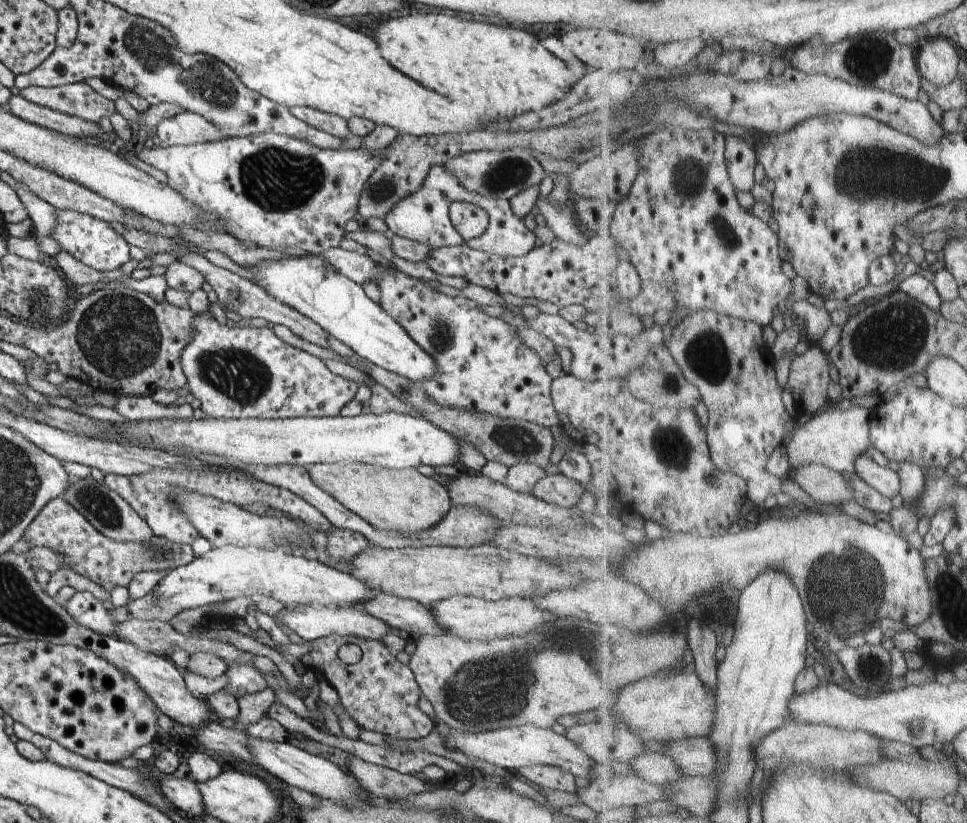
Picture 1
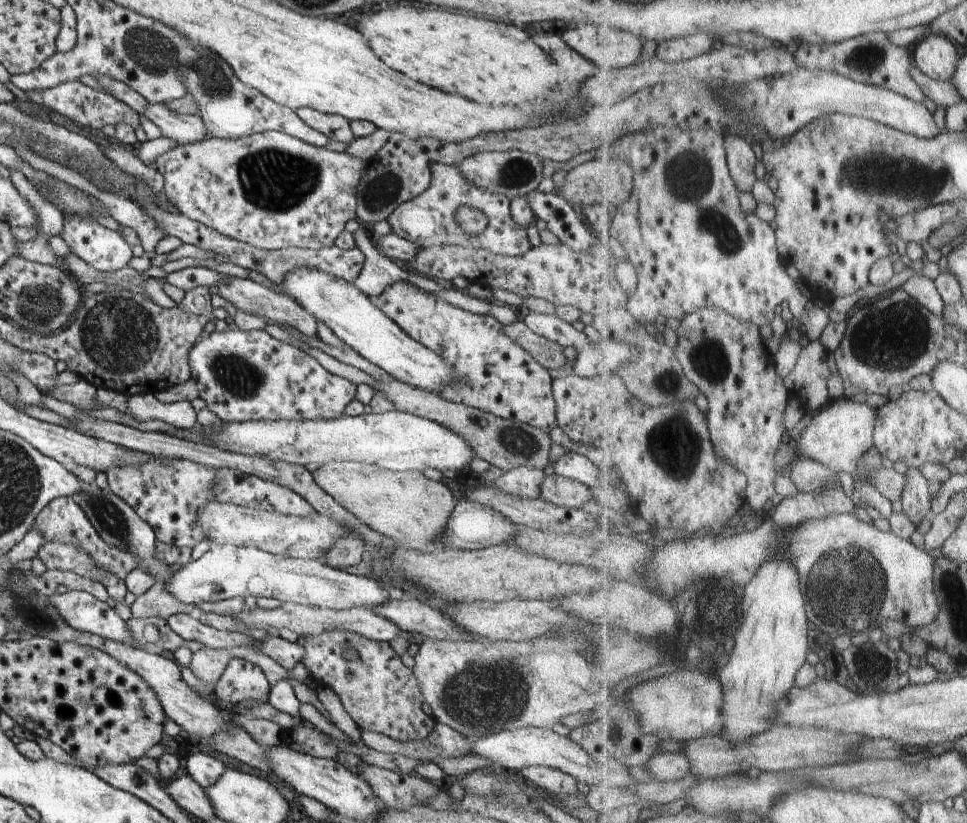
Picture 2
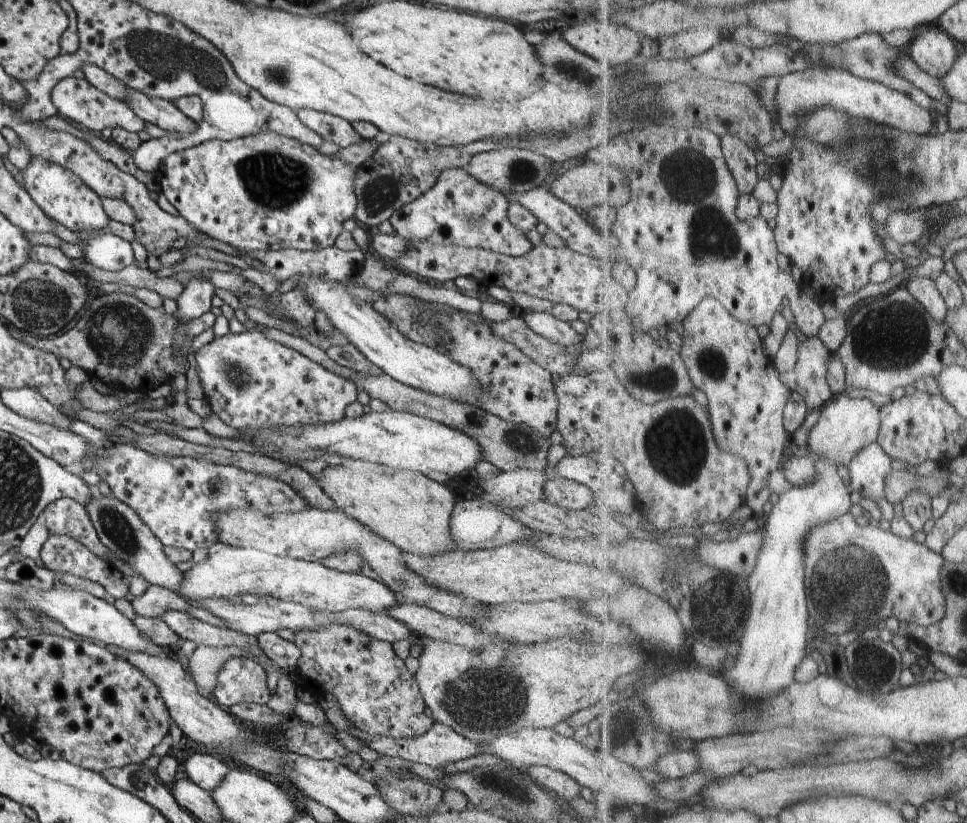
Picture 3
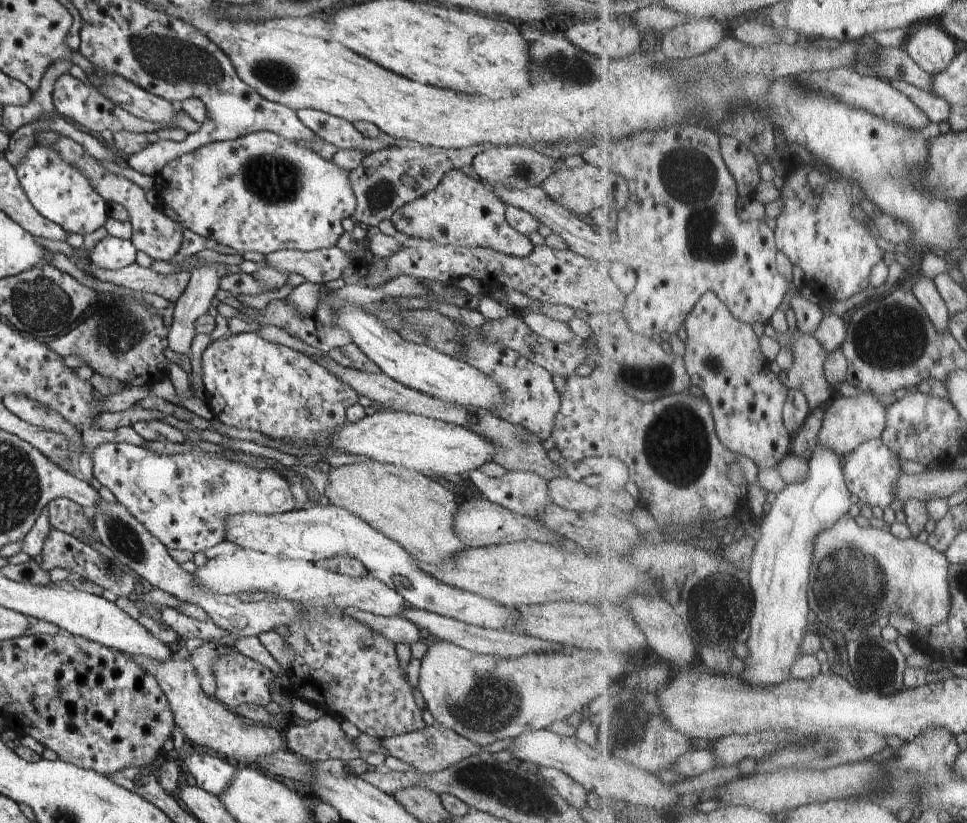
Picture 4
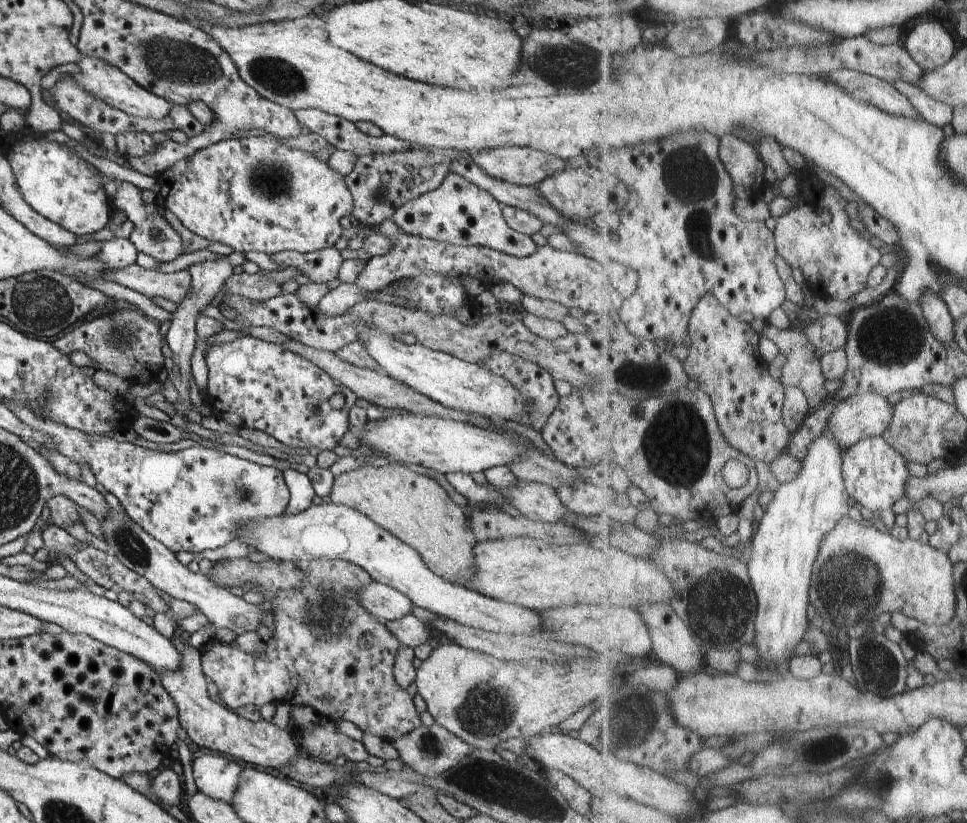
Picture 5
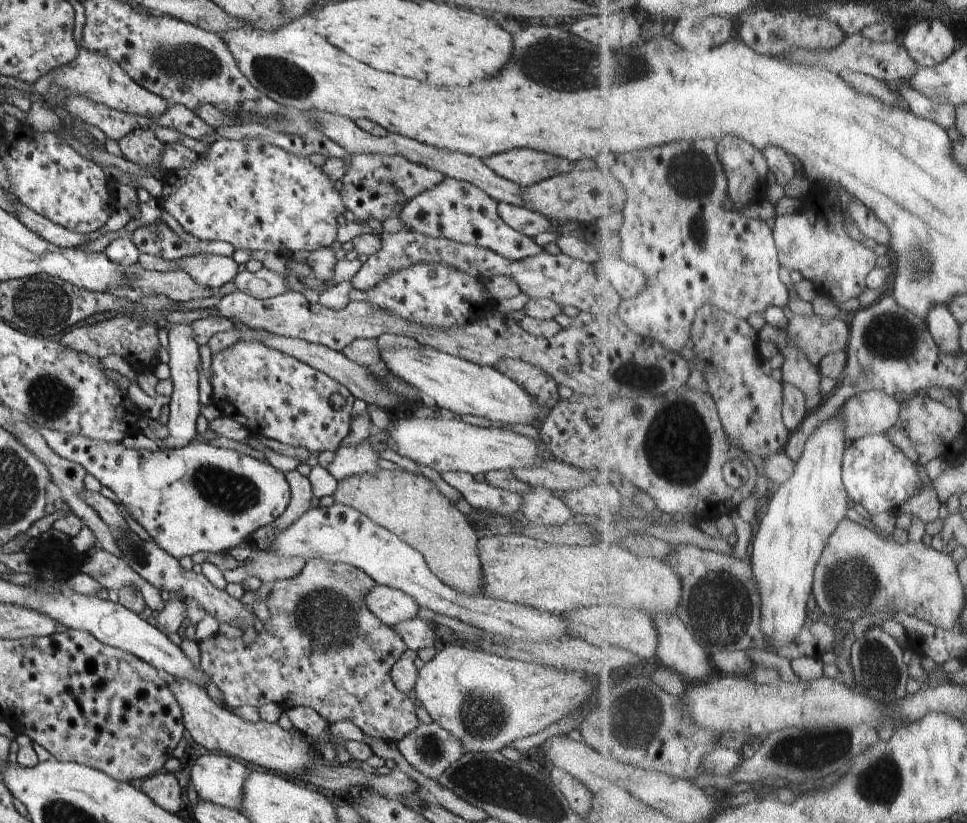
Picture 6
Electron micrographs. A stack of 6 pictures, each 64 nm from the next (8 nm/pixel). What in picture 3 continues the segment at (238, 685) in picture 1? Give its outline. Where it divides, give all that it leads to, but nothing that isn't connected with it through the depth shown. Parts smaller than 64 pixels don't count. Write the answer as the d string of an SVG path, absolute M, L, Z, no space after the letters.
M239 656L228 658L222 664L212 697L227 710L242 702L268 704L271 694L268 690L267 672L254 659Z

